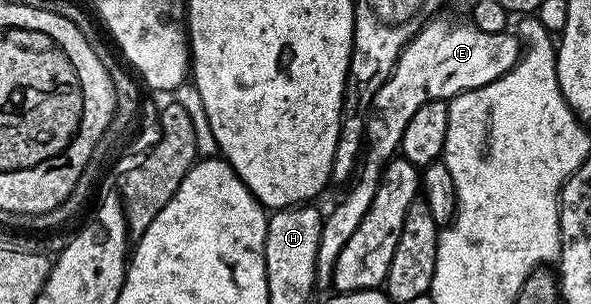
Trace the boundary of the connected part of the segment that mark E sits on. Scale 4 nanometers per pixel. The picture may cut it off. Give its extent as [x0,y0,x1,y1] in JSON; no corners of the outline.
[316,16,520,287]

